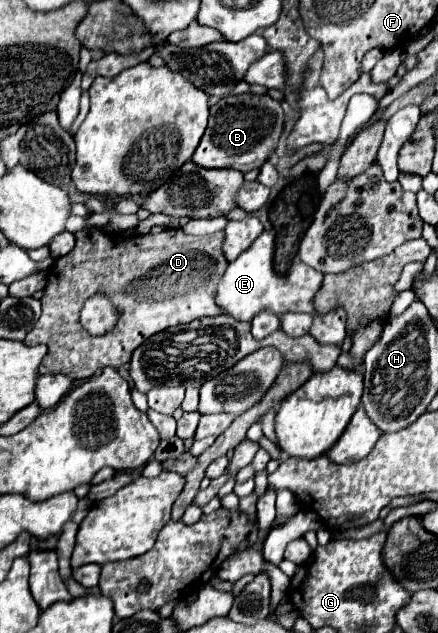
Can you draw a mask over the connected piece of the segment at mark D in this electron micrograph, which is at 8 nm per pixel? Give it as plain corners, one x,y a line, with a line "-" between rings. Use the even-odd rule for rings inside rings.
95,226
75,232
75,248
73,248
69,254
57,258
57,262
53,262
53,268
49,268
49,272
47,272
47,286
45,286
45,290
43,290
45,296
41,298
43,314
41,314
41,318
35,322
35,326
33,326
33,330
27,334
27,338
23,340
27,346
45,344
45,346
49,348
49,352
47,352
45,358
41,360
43,364
39,366
39,374
65,374
65,376
69,376
71,380
87,380
87,378
91,378
91,376
95,374
95,370
101,370
101,368
105,368
105,366
119,368
119,366
127,364
127,362
131,360
133,350
135,350
141,342
145,342
149,336
153,336
153,334
157,334
157,332
161,332
161,330
167,330
167,328
171,328
171,326
189,324
191,320
197,320
197,318
203,318
203,316
217,316
217,314
221,314
221,308
217,308
217,304
215,304
215,288
217,288
221,276
225,274
225,268
227,268
227,260
225,260
225,256
223,256
221,244
223,244
223,232
215,232
215,234
207,234
207,236
189,236
189,234
185,234
181,228
167,228
167,230
159,232
159,234
145,234
145,236
135,234
135,236
131,236
129,240
127,240
127,238
121,238
121,236
105,236
105,232
103,232
101,228
95,228
-
99,292
105,294
105,296
109,296
109,300
113,300
113,306
119,310
119,320
117,320
117,324
115,324
113,330
109,330
109,332
105,332
105,334
101,334
101,336
91,336
91,334
81,326
81,322
79,322
79,312
81,312
85,300
87,300
89,296
93,296
93,294
99,294

